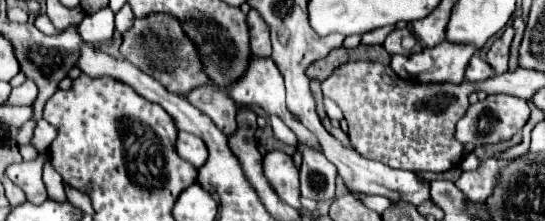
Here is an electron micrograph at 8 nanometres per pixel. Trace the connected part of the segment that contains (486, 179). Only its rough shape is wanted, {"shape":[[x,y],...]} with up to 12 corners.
{"shape":[[511,160],[481,162],[463,172],[455,186],[467,198],[483,202],[493,194],[499,168]]}

